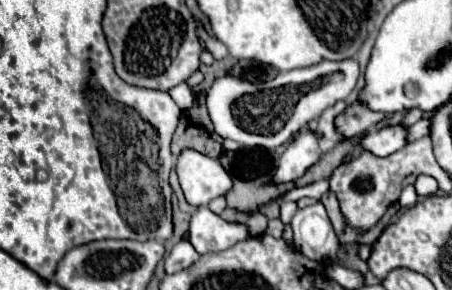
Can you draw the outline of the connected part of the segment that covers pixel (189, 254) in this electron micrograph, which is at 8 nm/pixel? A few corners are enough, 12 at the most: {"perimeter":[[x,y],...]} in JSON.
{"perimeter":[[187,238],[165,258],[165,272],[175,274],[199,260]]}

